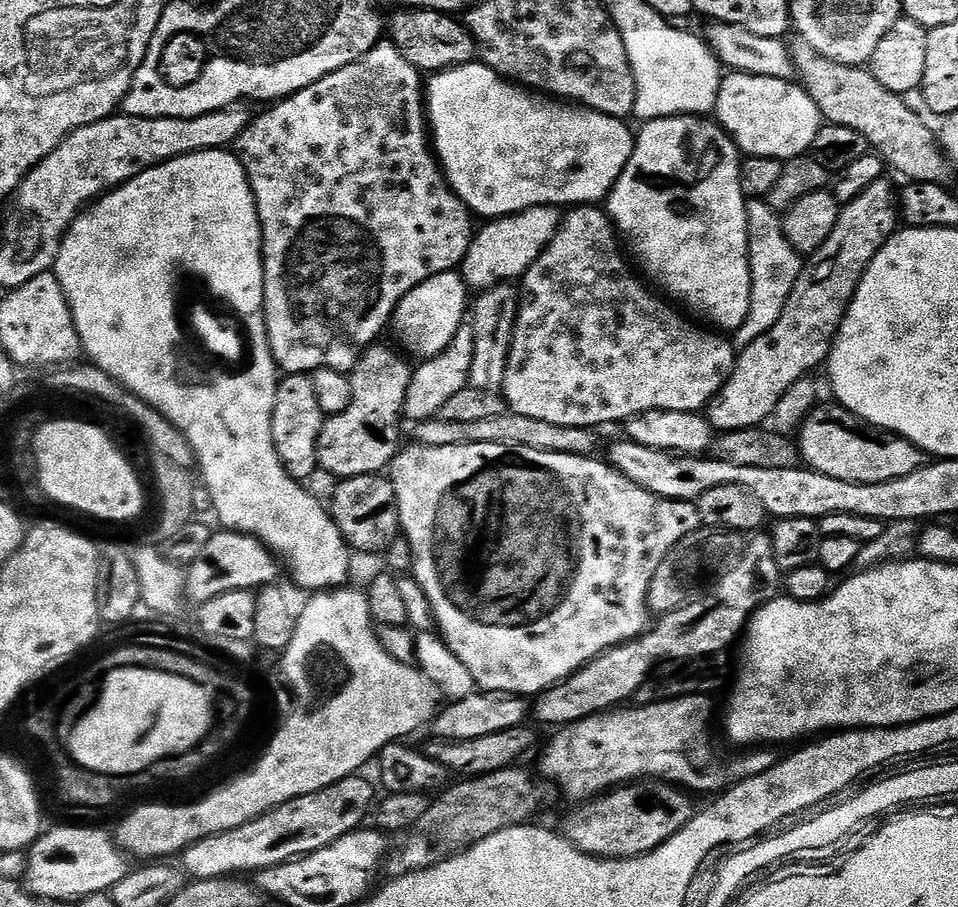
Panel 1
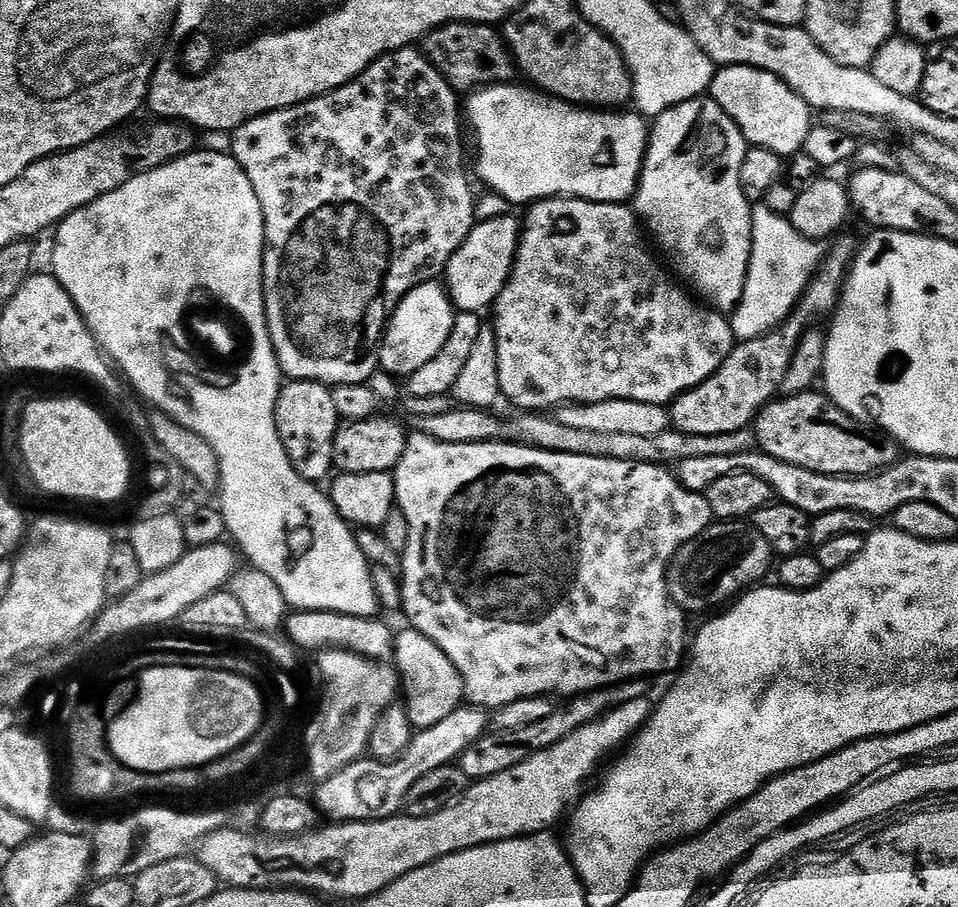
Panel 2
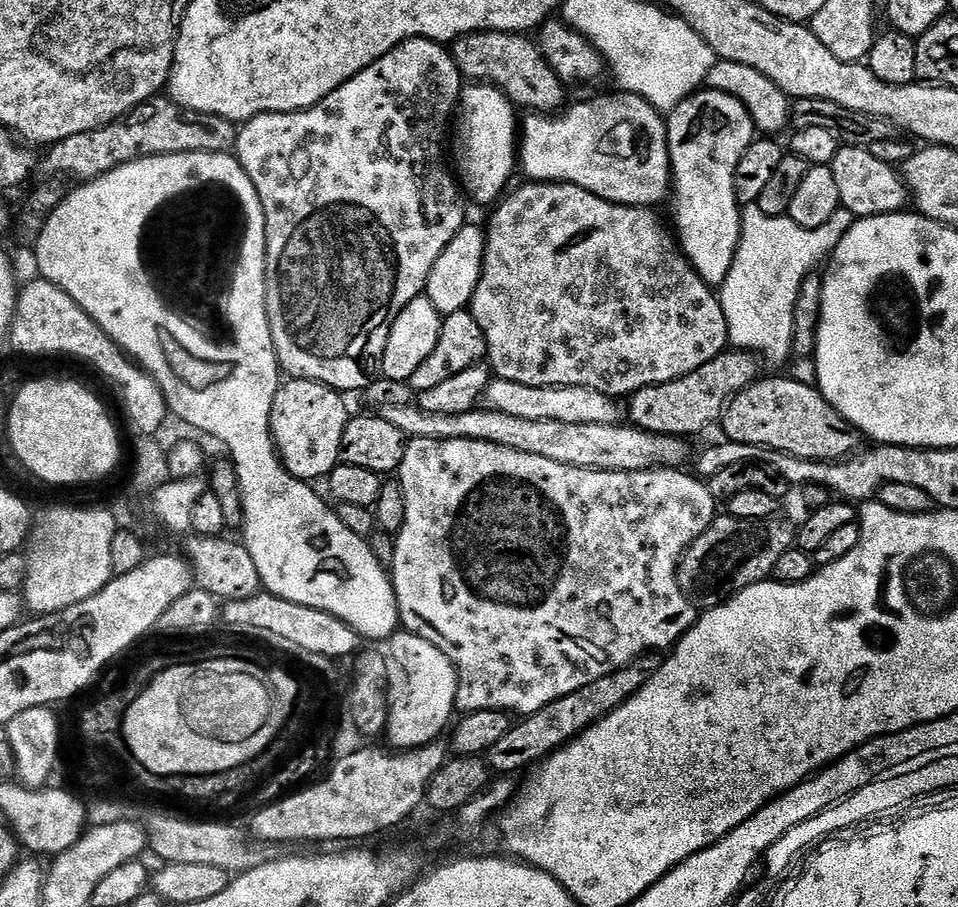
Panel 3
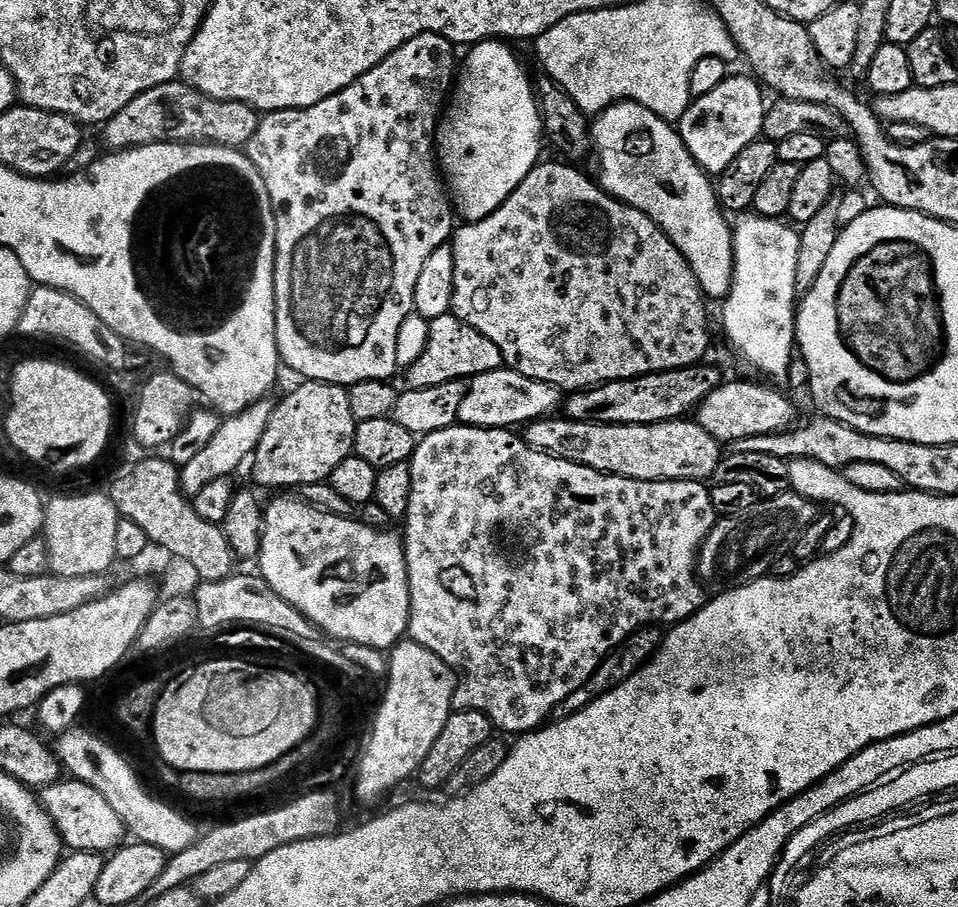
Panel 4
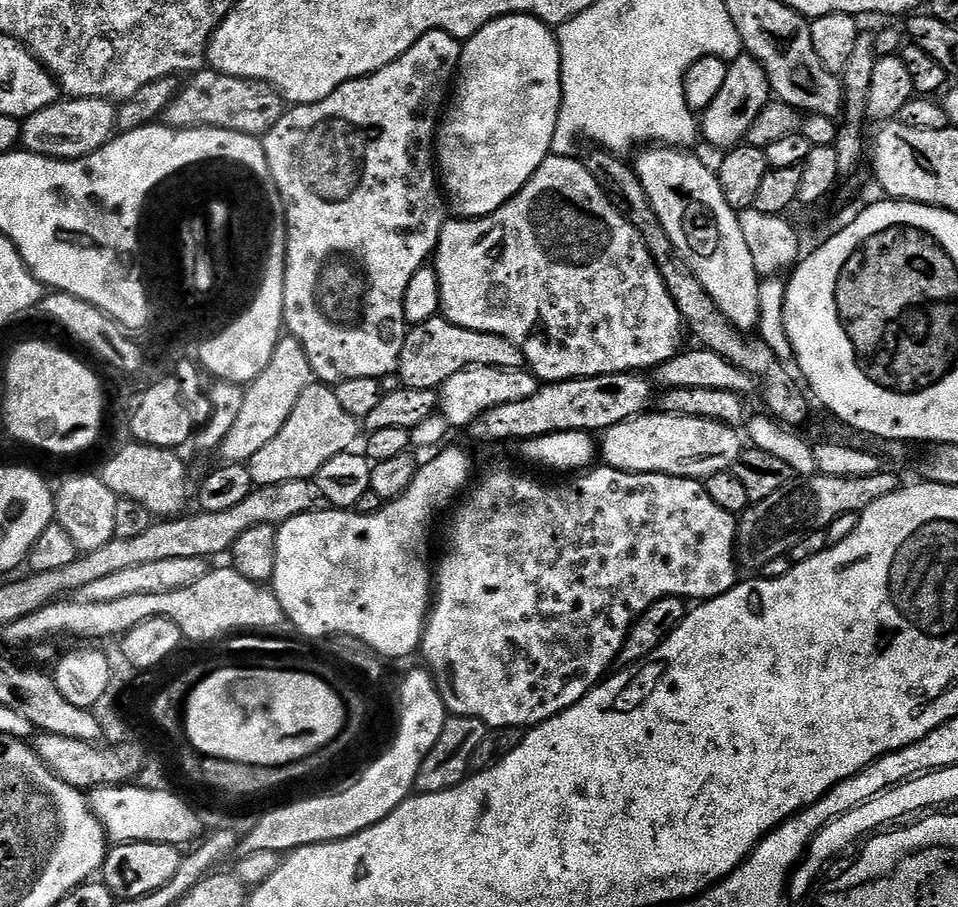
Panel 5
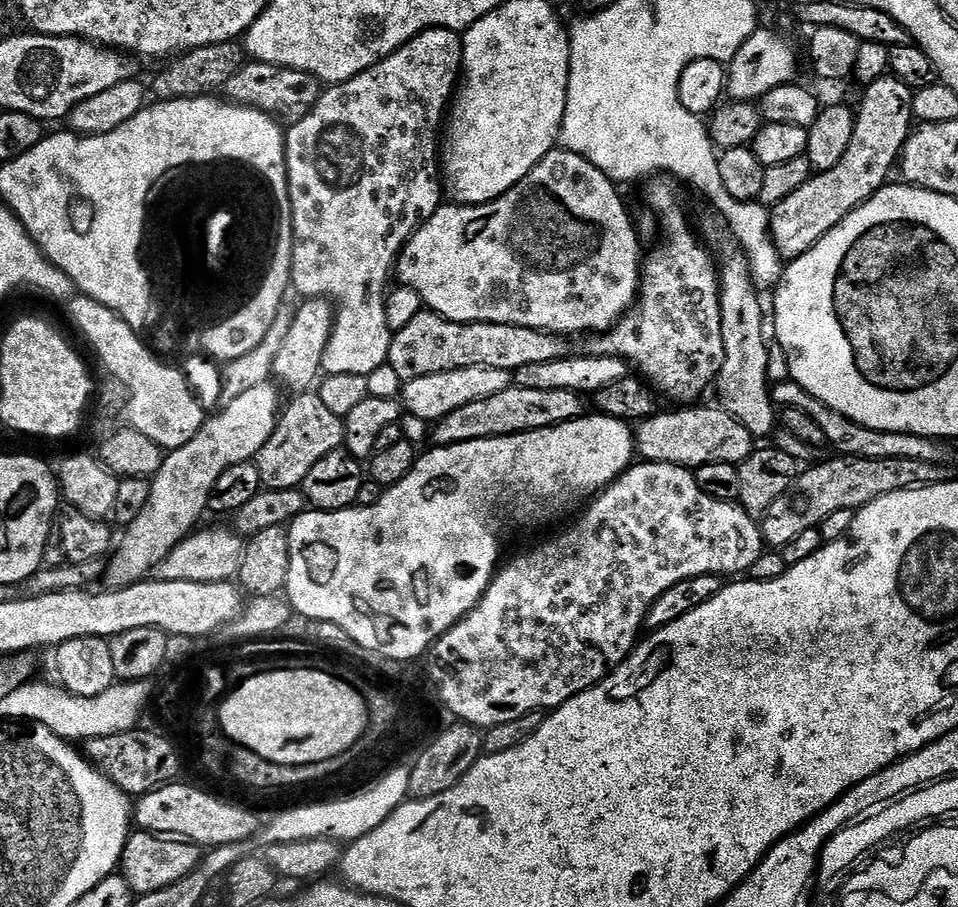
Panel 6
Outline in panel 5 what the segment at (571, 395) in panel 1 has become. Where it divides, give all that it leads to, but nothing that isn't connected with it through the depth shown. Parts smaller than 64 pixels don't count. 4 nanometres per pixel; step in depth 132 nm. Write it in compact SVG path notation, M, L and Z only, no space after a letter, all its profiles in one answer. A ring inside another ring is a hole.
M549 154L549 156L548 156L548 157L546 157L546 159L545 159L545 160L544 160L544 161L543 161L543 162L542 162L542 166L538 166L538 170L537 170L537 171L536 171L536 173L534 173L534 174L533 174L533 176L531 176L531 178L530 178L530 179L528 179L528 181L527 181L527 182L526 182L526 186L522 186L522 190L518 190L518 194L514 194L514 198L510 198L510 199L509 199L509 200L507 200L507 202L505 202L505 204L503 204L503 206L501 206L501 208L499 208L499 209L498 209L498 210L494 210L494 211L493 211L493 212L492 212L492 213L491 213L491 214L490 214L490 215L489 215L489 216L478 216L478 217L475 217L475 218L452 218L452 219L449 219L449 220L448 220L448 221L447 221L447 223L445 223L445 226L444 226L444 229L443 229L443 230L442 230L442 234L441 234L441 235L440 235L440 240L439 240L439 241L438 241L438 242L437 242L437 243L436 243L436 250L435 250L435 253L434 253L434 267L435 267L435 269L436 269L436 273L437 273L437 274L438 274L438 286L439 286L439 287L440 287L440 312L441 312L441 313L442 313L442 315L443 315L443 317L444 317L444 319L446 319L446 320L448 320L448 321L450 321L450 322L451 322L451 324L457 324L457 325L458 325L458 326L462 326L462 327L463 327L463 328L465 328L465 329L466 329L466 330L474 330L474 331L475 331L475 332L493 332L493 334L495 334L495 336L505 336L505 337L506 337L506 339L507 339L507 340L509 340L509 341L510 341L510 342L514 342L514 343L515 343L515 344L519 344L519 346L520 346L520 349L521 349L521 350L522 350L522 354L523 354L523 355L524 355L524 363L525 363L525 365L527 365L527 367L528 367L528 368L529 368L529 369L530 369L530 371L531 371L531 373L532 373L532 375L533 375L533 376L535 376L535 377L536 377L536 379L537 379L537 381L540 381L540 382L547 382L547 383L549 383L549 384L556 384L556 383L557 383L557 382L558 382L558 381L559 381L559 380L585 380L585 379L586 379L586 378L590 378L590 377L591 377L591 376L613 376L613 375L614 375L614 374L618 374L618 373L619 373L619 372L631 372L631 373L635 373L635 372L636 372L636 371L637 371L637 370L644 370L644 369L640 369L640 368L648 368L648 370L652 370L652 369L655 369L655 367L656 367L656 365L658 365L658 364L661 364L661 363L662 363L662 362L666 362L666 361L667 361L667 360L669 360L669 359L670 359L670 358L674 358L674 357L675 357L675 356L676 356L676 355L678 355L678 353L680 353L680 351L681 351L681 350L682 350L682 349L683 349L683 348L684 348L684 347L685 347L685 344L684 344L684 336L685 336L685 337L686 337L686 325L685 325L685 323L684 323L684 319L682 319L682 318L681 318L681 317L680 317L680 311L679 311L679 310L678 310L678 306L674 306L674 298L670 298L670 290L666 290L666 282L662 282L662 278L661 278L661 277L660 277L660 275L659 275L659 274L658 274L658 266L657 266L657 265L656 265L656 263L655 263L655 262L654 262L654 258L653 258L653 257L652 257L652 255L651 255L651 254L650 254L650 250L646 250L646 242L642 242L642 238L641 238L641 237L640 237L640 231L638 231L638 229L637 229L637 228L635 228L635 227L634 227L634 225L632 225L632 224L631 224L631 222L629 222L629 220L628 220L628 219L626 219L626 217L625 217L625 216L624 216L624 215L622 215L622 213L620 213L620 211L619 211L619 210L618 210L618 209L616 209L616 207L614 207L614 205L612 205L612 203L611 203L611 202L610 202L610 198L606 198L606 194L605 194L605 193L604 193L604 191L603 191L603 190L602 190L602 186L598 186L598 182L594 182L594 174L590 174L590 170L586 170L586 166L585 166L585 165L584 165L584 164L583 164L583 163L582 163L582 162L581 162L581 161L580 161L580 160L579 160L579 159L576 159L576 160L572 160L572 159L573 159L573 157L572 157L572 156L571 156L571 155L567 155L567 156L558 156L558 155L555 155L555 154Z

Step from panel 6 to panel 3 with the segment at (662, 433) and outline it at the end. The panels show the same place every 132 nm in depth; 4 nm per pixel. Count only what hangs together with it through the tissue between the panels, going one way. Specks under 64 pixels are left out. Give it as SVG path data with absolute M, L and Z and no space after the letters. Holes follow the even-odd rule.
M415 403L379 409L378 414L390 426L402 430L413 440L473 440L490 442L518 450L522 454L538 454L550 462L562 462L575 468L593 468L599 472L637 472L647 468L683 469L688 460L689 441L683 436L663 436L643 432L641 428L621 422L610 426L577 426L574 422L530 422L498 414L477 406L466 414L430 414Z

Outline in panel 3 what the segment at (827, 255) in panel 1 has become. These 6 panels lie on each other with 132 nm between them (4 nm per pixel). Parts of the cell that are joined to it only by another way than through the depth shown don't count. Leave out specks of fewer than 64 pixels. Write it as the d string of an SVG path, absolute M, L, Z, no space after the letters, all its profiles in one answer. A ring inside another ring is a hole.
M726 350L718 358L706 362L706 366L686 374L680 380L671 380L665 384L655 384L638 390L627 397L627 419L643 432L693 438L692 436L698 435L703 428L710 427L715 420L717 423L723 417L724 409L735 398L736 393L749 384L756 383L761 375L756 360L757 357L753 353Z

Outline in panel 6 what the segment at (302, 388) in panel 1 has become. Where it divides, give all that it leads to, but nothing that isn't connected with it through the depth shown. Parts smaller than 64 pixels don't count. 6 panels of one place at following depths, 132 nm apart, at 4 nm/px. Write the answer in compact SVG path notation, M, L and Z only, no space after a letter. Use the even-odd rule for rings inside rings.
M304 390L293 396L296 397L289 404L287 401L283 405L276 422L276 428L262 446L260 453L254 457L254 463L260 475L260 483L266 488L300 488L306 474L310 474L310 466L314 466L314 462L318 462L318 458L326 458L326 454L337 451L344 442L343 419L335 416L322 403L322 398L315 391Z

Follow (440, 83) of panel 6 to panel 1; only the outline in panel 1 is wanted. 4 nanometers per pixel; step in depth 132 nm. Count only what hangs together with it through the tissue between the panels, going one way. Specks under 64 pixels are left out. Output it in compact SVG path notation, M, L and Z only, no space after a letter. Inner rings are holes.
M381 42L374 45L360 60L350 62L350 66L342 66L342 70L334 70L330 74L326 74L318 82L298 90L286 100L273 103L269 108L272 108L269 112L262 113L257 120L255 117L249 123L248 128L236 139L234 145L234 151L240 157L240 165L244 167L245 172L248 174L248 181L256 199L256 209L260 215L260 235L262 237L262 255L264 257L264 324L268 328L268 345L272 351L272 356L276 359L277 369L281 373L311 374L317 372L319 368L329 368L335 372L348 374L355 368L356 361L360 359L362 353L379 341L376 339L379 338L380 331L386 326L387 328L389 327L390 321L393 319L393 312L395 312L396 307L408 292L414 290L420 283L426 282L431 276L459 269L463 265L464 256L468 252L468 247L472 244L474 235L474 227L472 228L473 217L470 215L467 206L448 187L437 161L430 155L430 132L422 119L422 74L417 68L410 66L410 62L406 62L406 58L402 58L400 51L390 42Z

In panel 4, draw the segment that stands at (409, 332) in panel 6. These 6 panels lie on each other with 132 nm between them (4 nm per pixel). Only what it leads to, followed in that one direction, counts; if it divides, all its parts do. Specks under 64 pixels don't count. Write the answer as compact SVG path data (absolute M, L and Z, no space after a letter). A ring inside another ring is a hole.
M454 314L439 316L430 321L429 341L422 356L413 365L406 368L408 388L429 388L442 386L442 382L451 380L467 381L478 374L505 367L502 354L490 338L486 338L474 326L462 322Z

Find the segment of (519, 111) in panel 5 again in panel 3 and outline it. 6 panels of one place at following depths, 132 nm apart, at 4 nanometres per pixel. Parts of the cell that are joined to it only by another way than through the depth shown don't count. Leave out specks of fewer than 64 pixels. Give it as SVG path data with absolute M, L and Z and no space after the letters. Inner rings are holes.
M473 83L463 89L458 101L458 119L454 124L454 136L456 132L454 172L469 201L472 199L476 204L493 203L492 205L495 205L505 195L506 189L504 187L507 186L512 171L517 171L518 168L518 116L516 120L516 115L518 112L512 101L505 98L491 84Z

